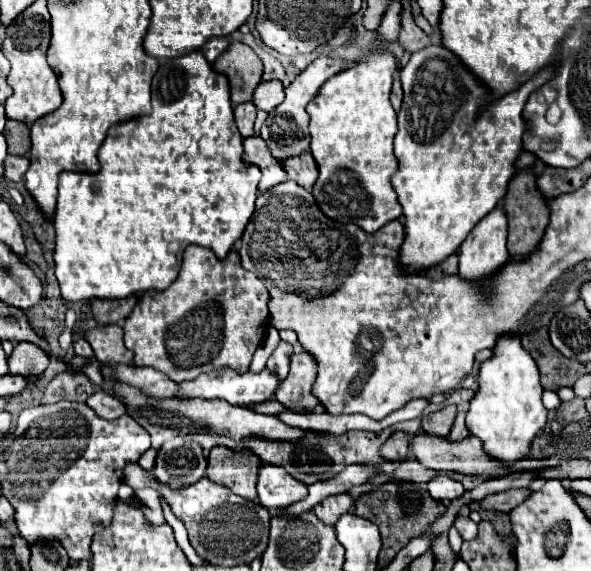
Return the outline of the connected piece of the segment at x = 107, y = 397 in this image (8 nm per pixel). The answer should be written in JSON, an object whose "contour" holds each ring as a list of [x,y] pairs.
{"contour":[[[97,390],[95,394],[91,394],[91,396],[87,398],[87,404],[89,404],[101,418],[105,418],[105,420],[121,418],[121,416],[127,412],[125,404],[123,404],[119,398],[111,396],[111,394],[103,392],[103,390]]]}

